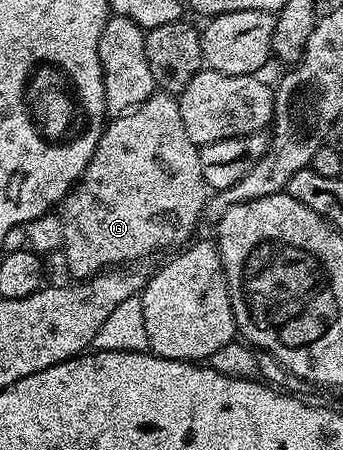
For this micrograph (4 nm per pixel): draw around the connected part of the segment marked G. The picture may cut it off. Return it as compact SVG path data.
M154 92L134 110L116 115L102 130L99 144L77 185L59 206L65 262L74 274L72 277L92 278L114 266L149 260L160 250L184 247L194 237L193 229L205 213L207 187L199 164L200 155L199 147L187 136L187 128L183 128L183 116L179 116L179 104L174 95Z

